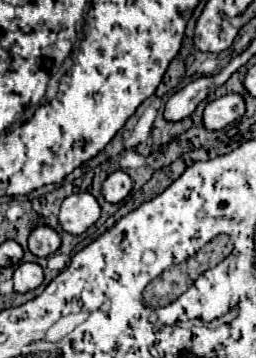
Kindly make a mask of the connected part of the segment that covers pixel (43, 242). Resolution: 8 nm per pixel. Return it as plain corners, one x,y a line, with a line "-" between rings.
36,226
28,236
28,250
34,256
46,258
60,248
60,236
50,226

